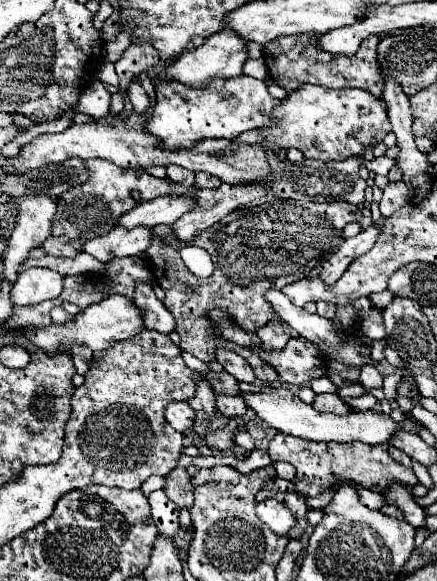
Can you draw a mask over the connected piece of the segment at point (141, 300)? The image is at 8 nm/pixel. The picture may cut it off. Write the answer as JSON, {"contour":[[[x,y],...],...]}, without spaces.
{"contour":[[[139,284],[135,290],[135,304],[143,316],[145,328],[159,330],[163,334],[169,334],[175,330],[175,318],[171,312],[163,306],[163,302],[155,296],[153,288],[149,284]]]}

